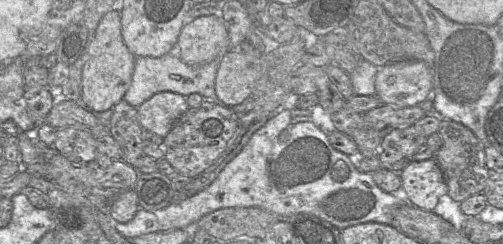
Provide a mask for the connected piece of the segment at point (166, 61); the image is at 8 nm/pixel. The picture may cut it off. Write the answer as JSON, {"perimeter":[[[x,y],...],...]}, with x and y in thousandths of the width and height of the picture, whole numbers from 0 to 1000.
{"perimeter":[[[350,217],[322,234],[270,234],[258,357],[247,389],[249,414],[274,443],[284,418],[316,377],[346,377],[372,398],[384,381],[398,389],[427,377],[429,307],[435,246],[423,246],[400,266],[368,258]]]}

